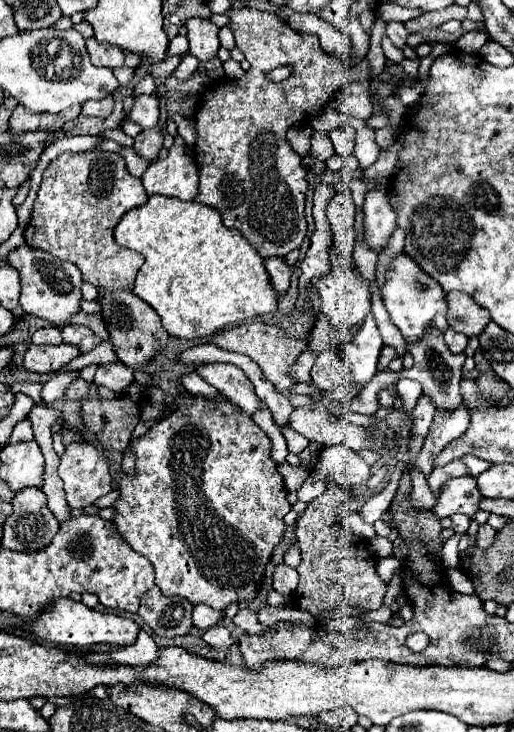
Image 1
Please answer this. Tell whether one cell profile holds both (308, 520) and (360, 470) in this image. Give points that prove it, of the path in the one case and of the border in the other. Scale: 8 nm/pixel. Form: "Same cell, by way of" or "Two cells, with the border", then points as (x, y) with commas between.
Two cells, with the border (307, 504), (324, 494), (328, 482), (337, 482), (338, 486), (341, 486), (344, 490)

